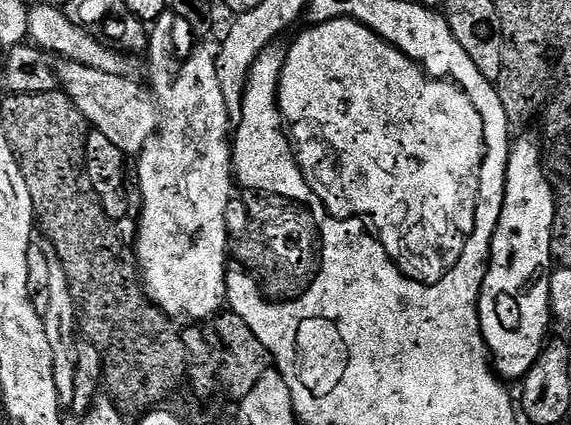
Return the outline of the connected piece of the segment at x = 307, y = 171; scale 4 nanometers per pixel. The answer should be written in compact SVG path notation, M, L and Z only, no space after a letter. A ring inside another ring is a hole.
M330 19L324 23L308 26L308 31L303 31L295 39L295 44L285 51L283 60L283 72L279 78L279 112L283 115L283 122L289 128L289 138L295 148L295 157L299 160L299 167L307 179L307 184L315 192L321 201L333 212L341 217L369 217L372 228L378 232L377 238L389 253L389 257L396 263L400 263L411 253L411 235L413 235L413 223L405 221L413 215L417 215L419 201L425 203L423 207L455 207L455 213L461 215L461 227L468 233L475 231L475 210L479 194L479 170L483 168L483 146L485 145L485 125L481 125L481 113L477 113L477 105L469 101L469 97L453 82L445 79L435 79L427 74L415 60L410 59L403 50L394 42L386 43L375 27L366 27L355 19ZM395 45L395 47L394 47ZM411 203L417 203L413 207L413 213L405 209L405 205L411 207Z

